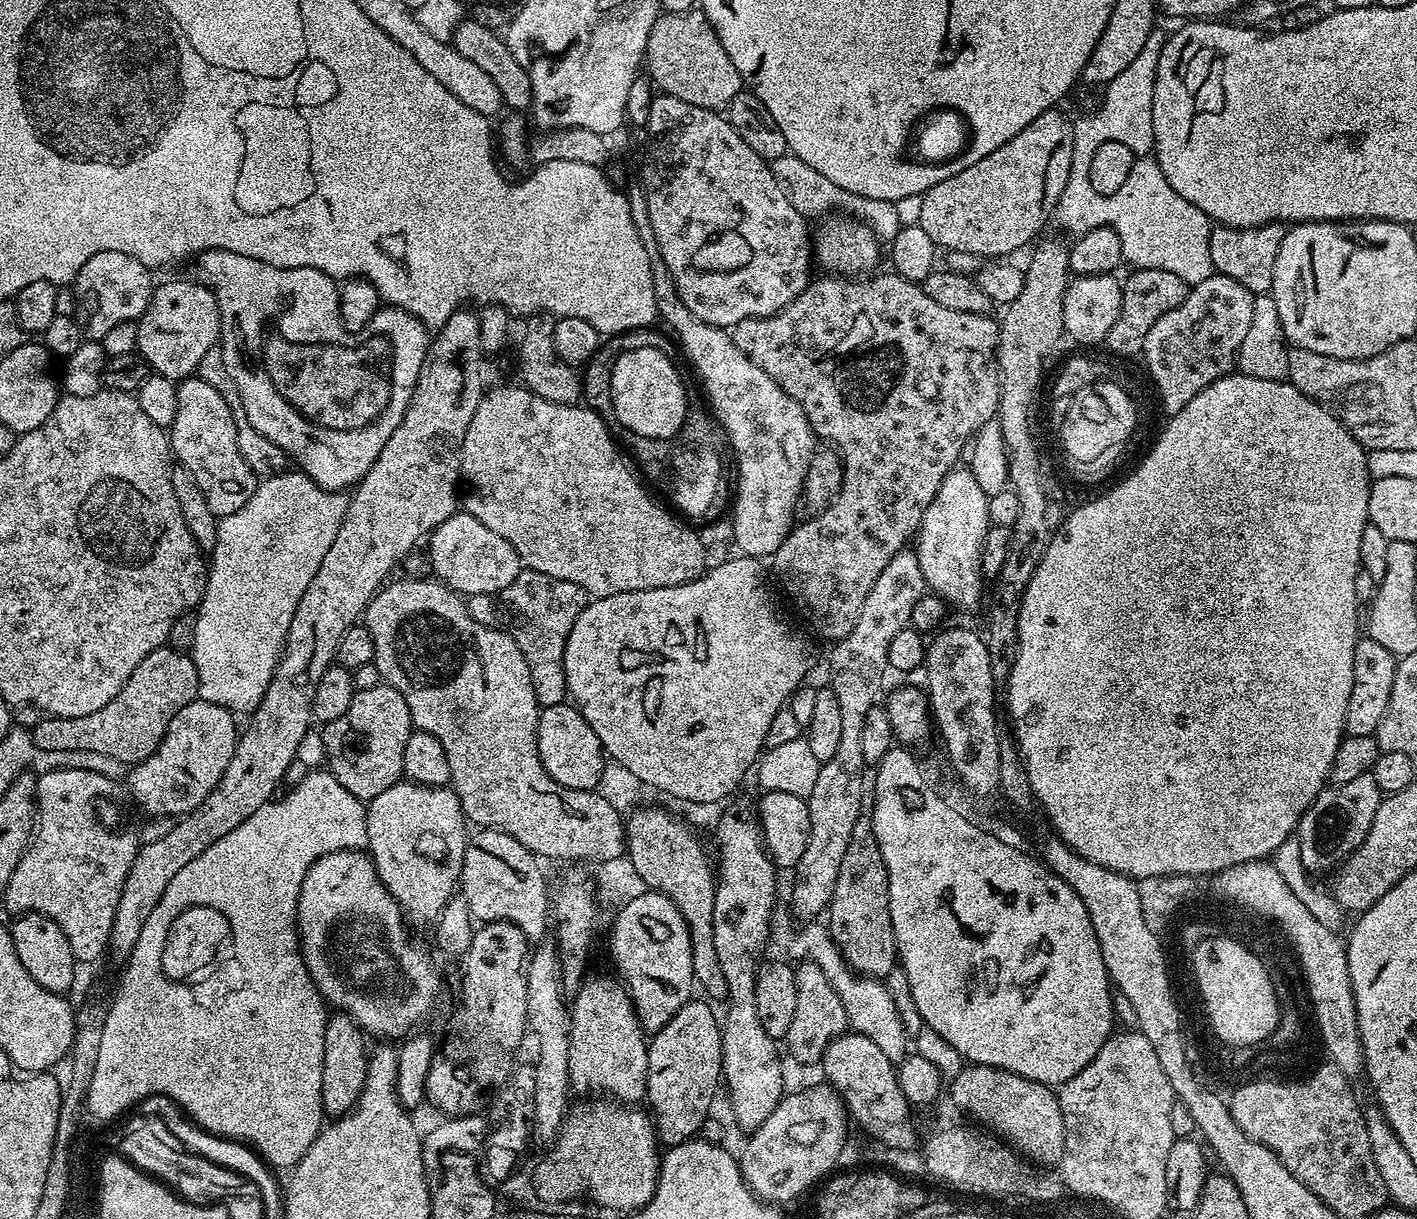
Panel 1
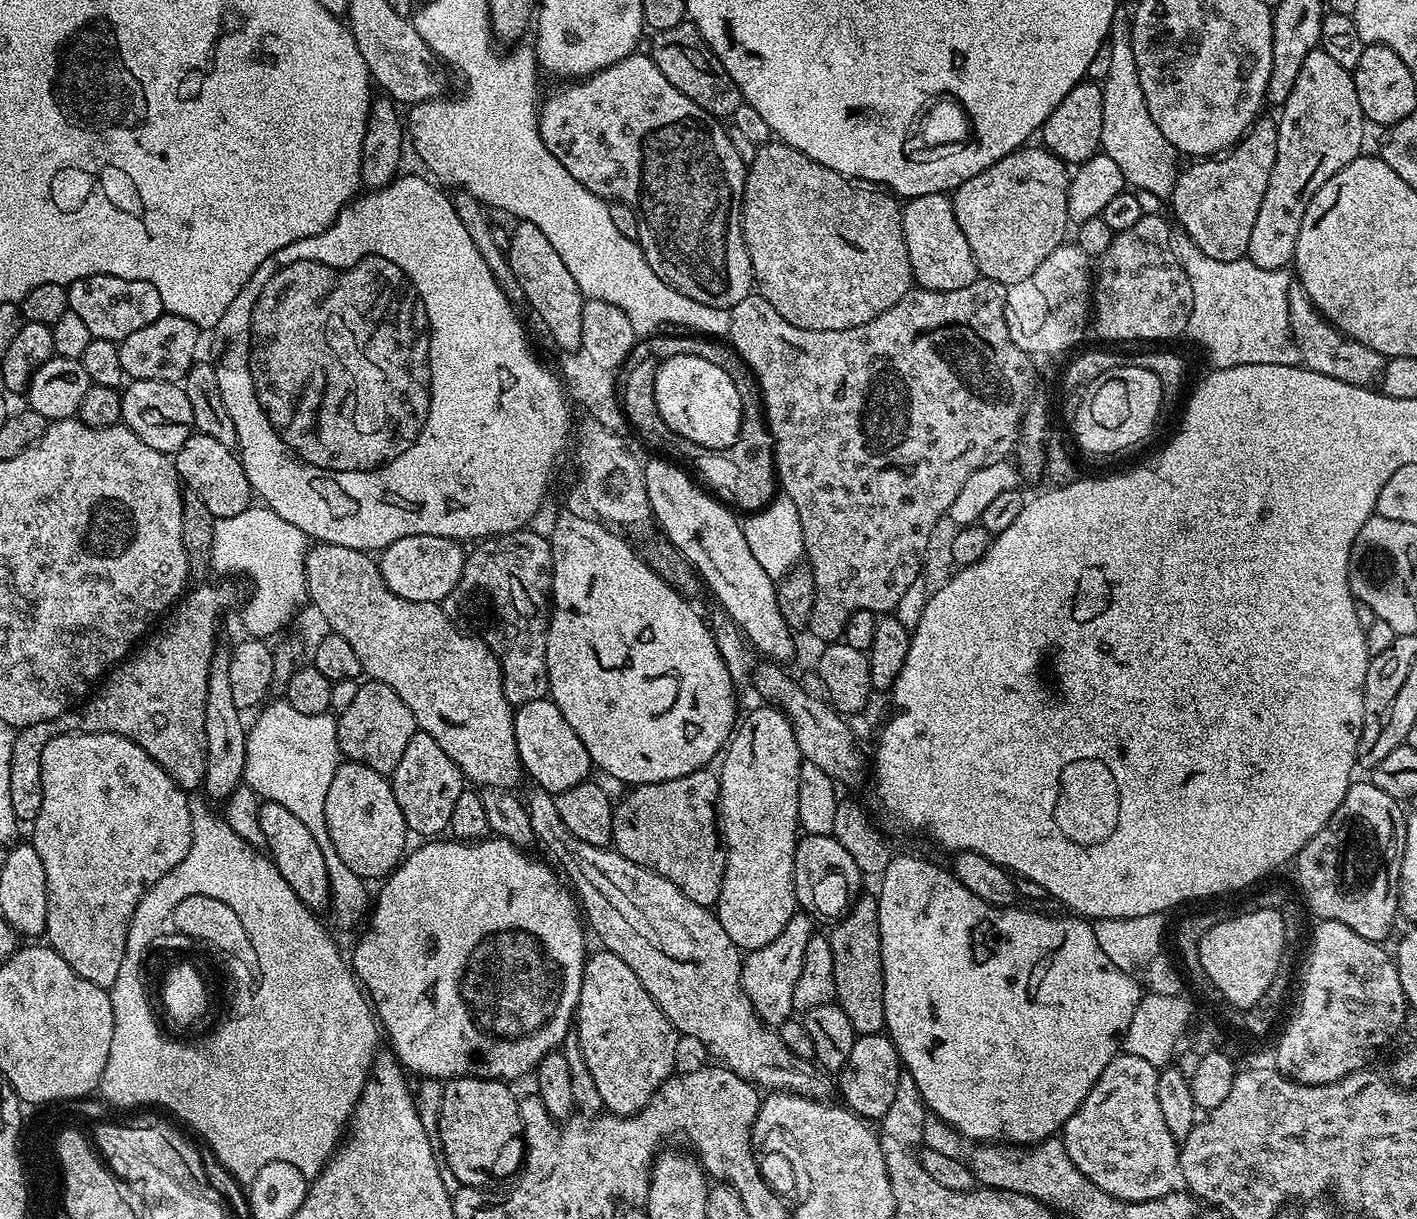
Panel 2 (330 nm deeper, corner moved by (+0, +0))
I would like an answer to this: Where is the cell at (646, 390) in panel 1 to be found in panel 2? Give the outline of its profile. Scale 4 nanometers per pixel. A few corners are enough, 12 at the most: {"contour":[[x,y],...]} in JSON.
{"contour":[[669,355],[657,413],[701,449],[731,449],[742,399],[733,373]]}

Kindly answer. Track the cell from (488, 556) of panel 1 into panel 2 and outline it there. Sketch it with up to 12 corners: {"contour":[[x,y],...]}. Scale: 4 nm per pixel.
{"contour":[[445,536],[398,538],[379,553],[384,585],[443,602],[466,552]]}

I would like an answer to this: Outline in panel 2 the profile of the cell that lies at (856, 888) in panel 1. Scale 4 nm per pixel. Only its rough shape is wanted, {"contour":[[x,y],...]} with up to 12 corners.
{"contour":[[875,895],[833,923],[835,1003],[857,1036],[885,1031]]}

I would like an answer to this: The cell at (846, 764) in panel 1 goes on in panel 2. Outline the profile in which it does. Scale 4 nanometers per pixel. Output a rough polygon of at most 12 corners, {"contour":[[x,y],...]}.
{"contour":[[813,917],[786,930],[740,965],[740,985],[769,1026],[794,1012]]}

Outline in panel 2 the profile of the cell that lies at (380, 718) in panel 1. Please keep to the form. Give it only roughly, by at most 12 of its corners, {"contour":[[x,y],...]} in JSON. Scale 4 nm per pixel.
{"contour":[[371,678],[338,713],[349,761],[387,778],[416,731],[410,706]]}

